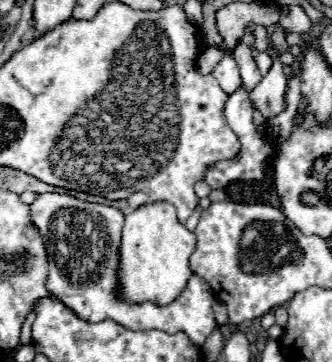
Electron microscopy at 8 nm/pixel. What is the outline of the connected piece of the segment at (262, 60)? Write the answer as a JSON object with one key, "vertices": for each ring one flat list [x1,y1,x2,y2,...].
{"vertices":[[252,49,252,57,254,57,254,61,256,61,256,65,258,65,260,73,262,73,262,75,266,75,266,73,270,71,270,67,272,67,272,59,268,57,268,53,258,51,258,49]]}

